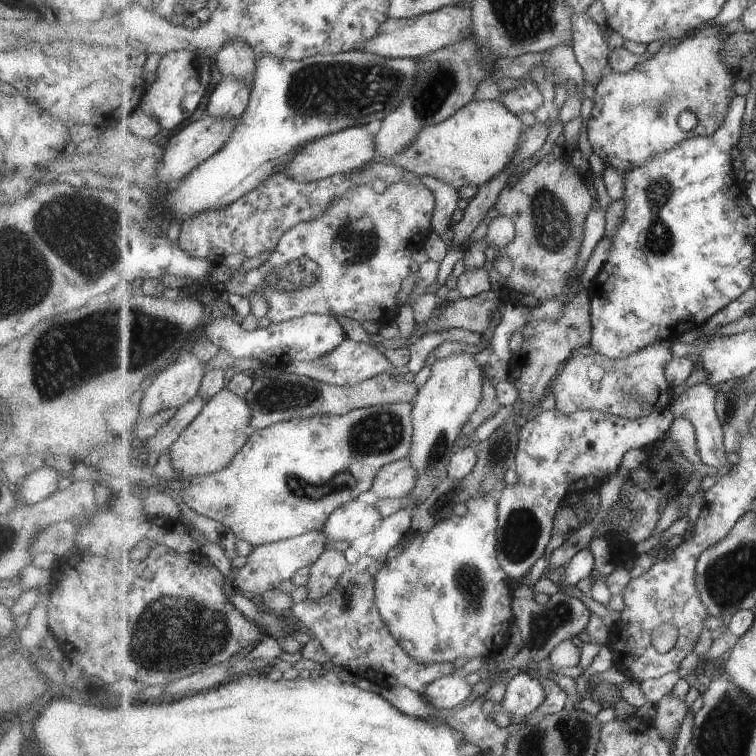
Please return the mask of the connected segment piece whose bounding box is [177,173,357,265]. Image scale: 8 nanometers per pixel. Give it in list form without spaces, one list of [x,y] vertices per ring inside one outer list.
[[[281,173],[272,175],[258,188],[229,204],[227,208],[202,211],[183,221],[177,243],[191,256],[206,259],[212,265],[223,264],[229,254],[242,252],[246,258],[253,258],[261,252],[271,253],[275,251],[285,232],[301,222],[321,217],[334,198],[351,191],[357,185],[352,182],[353,175],[338,173],[303,183]]]

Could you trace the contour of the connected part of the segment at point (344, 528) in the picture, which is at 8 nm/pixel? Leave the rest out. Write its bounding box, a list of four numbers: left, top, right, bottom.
[324,500,383,544]

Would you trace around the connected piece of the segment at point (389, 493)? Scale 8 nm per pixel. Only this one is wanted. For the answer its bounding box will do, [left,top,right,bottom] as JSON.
[372,457,420,499]

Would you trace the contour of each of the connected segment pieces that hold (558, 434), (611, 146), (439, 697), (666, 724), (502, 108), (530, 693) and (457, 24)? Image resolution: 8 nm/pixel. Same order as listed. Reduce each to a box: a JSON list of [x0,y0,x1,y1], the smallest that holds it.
[[497,407,677,581],[585,26,737,180],[423,675,473,709],[655,694,689,743],[394,99,523,189],[501,673,545,718],[359,5,471,59]]

